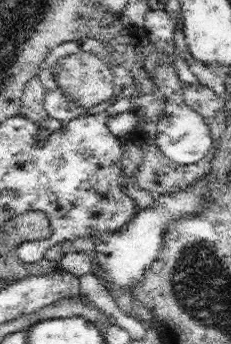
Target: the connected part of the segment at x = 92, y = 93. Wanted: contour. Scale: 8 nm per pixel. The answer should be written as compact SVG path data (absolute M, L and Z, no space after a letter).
M81 51L51 65L54 81L72 102L84 108L114 96L114 75L96 53Z

